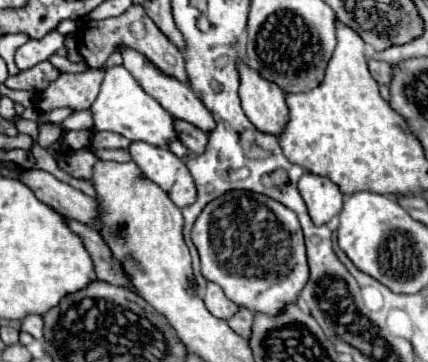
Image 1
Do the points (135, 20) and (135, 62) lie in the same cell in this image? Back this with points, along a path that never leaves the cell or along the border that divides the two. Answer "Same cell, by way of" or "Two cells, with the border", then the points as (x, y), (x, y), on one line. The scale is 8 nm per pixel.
Two cells, with the border (117, 52), (118, 45), (127, 45), (150, 59), (162, 73), (175, 77), (178, 81), (182, 81), (182, 83), (187, 83)

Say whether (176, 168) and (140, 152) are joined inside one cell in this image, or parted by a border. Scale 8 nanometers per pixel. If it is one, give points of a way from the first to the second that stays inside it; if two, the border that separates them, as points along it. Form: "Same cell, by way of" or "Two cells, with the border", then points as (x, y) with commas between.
Same cell, by way of (157, 162)

